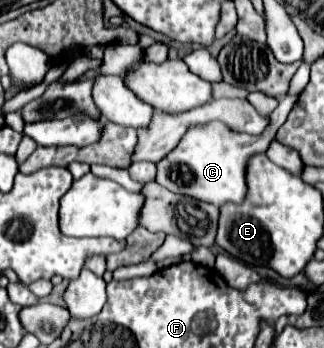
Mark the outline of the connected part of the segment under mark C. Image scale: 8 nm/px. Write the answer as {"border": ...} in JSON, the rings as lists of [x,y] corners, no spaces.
{"border":[[[299,94],[283,96],[279,106],[273,110],[273,124],[261,136],[245,136],[237,132],[229,132],[225,124],[205,124],[201,128],[191,128],[177,148],[157,162],[157,182],[167,190],[183,196],[191,196],[201,202],[209,202],[215,206],[223,206],[227,202],[243,204],[247,198],[247,164],[255,154],[263,154],[269,148],[269,142],[275,138],[279,126],[287,120],[293,110]]]}

